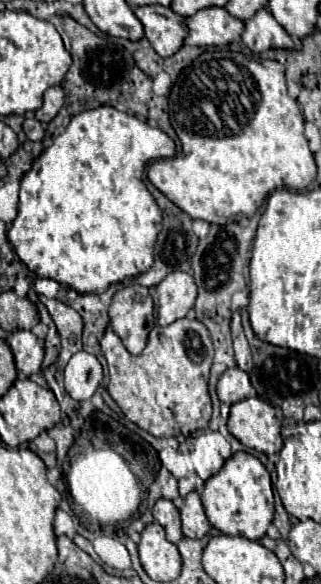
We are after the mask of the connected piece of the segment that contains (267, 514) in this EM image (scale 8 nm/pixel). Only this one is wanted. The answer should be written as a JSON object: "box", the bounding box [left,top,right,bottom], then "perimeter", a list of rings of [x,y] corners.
{"box":[202,451,274,541],"perimeter":[[[246,451],[234,453],[224,467],[206,481],[202,491],[202,505],[208,521],[224,535],[240,535],[252,541],[260,541],[266,535],[274,517],[274,497],[270,473],[266,467]]]}

